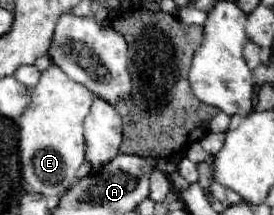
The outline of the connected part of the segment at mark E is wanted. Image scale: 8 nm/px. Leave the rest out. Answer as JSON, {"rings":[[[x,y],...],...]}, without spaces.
{"rings":[[[56,65],[42,71],[36,87],[30,89],[30,105],[18,117],[22,179],[30,191],[58,199],[84,163],[84,117],[90,113],[94,95],[72,81]]]}

